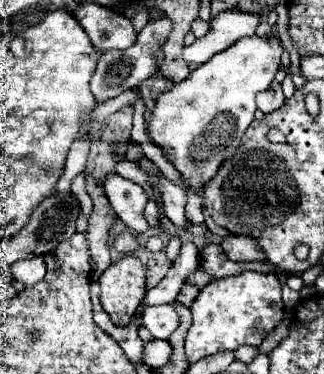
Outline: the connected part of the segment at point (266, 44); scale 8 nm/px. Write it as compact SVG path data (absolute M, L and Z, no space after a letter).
M271 35L267 39L263 37L243 37L241 41L233 43L229 49L213 55L209 61L199 65L191 75L179 83L175 83L169 91L165 91L153 109L151 117L151 141L161 147L169 161L177 167L177 171L185 177L185 181L199 189L203 195L203 185L217 173L219 165L229 159L235 149L241 145L241 137L249 123L253 121L253 113L257 109L255 105L255 95L263 89L269 89L271 81L275 79L275 73L281 67L281 55L283 55L283 43Z

